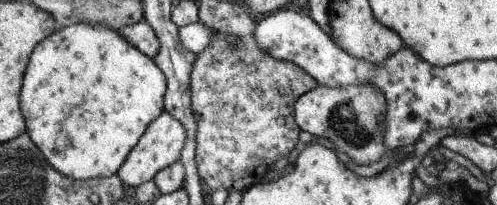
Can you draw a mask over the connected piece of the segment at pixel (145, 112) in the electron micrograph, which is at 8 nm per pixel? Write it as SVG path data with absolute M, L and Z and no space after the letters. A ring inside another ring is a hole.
M78 23L57 29L34 47L22 81L20 109L26 132L46 161L62 175L86 181L117 173L148 125L165 110L165 91L165 75L154 60L130 45L118 30Z

